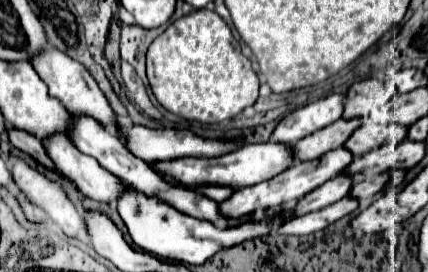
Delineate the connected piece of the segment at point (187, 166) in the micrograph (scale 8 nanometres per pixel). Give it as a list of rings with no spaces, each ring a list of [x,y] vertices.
[[[267,141],[267,143],[243,145],[227,155],[219,155],[213,159],[183,157],[183,159],[173,159],[167,163],[153,163],[153,167],[159,167],[159,171],[163,171],[169,179],[175,179],[187,187],[197,187],[201,183],[219,183],[219,185],[229,185],[233,189],[241,189],[247,185],[257,185],[261,181],[273,179],[275,175],[283,173],[293,163],[291,155],[293,153],[291,153],[289,145],[277,143],[277,141]]]

